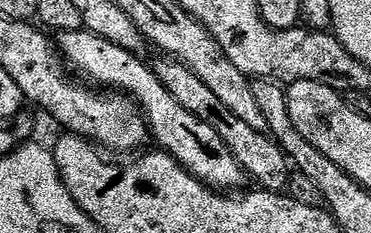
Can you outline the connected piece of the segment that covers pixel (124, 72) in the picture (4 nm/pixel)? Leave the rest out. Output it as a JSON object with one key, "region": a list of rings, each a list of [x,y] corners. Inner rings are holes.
{"region":[[[84,29],[60,32],[55,43],[70,72],[76,73],[82,80],[90,79],[85,81],[98,88],[112,89],[132,99],[141,108],[152,138],[153,135],[157,138],[156,146],[175,156],[201,183],[221,193],[232,192],[232,187],[241,187],[247,183],[245,170],[239,165],[223,137],[219,137],[219,133],[215,133],[211,125],[199,121],[199,117],[187,113],[183,105],[176,103],[171,93],[167,93],[156,70],[152,66],[148,67],[140,59],[140,54],[123,49]]]}

